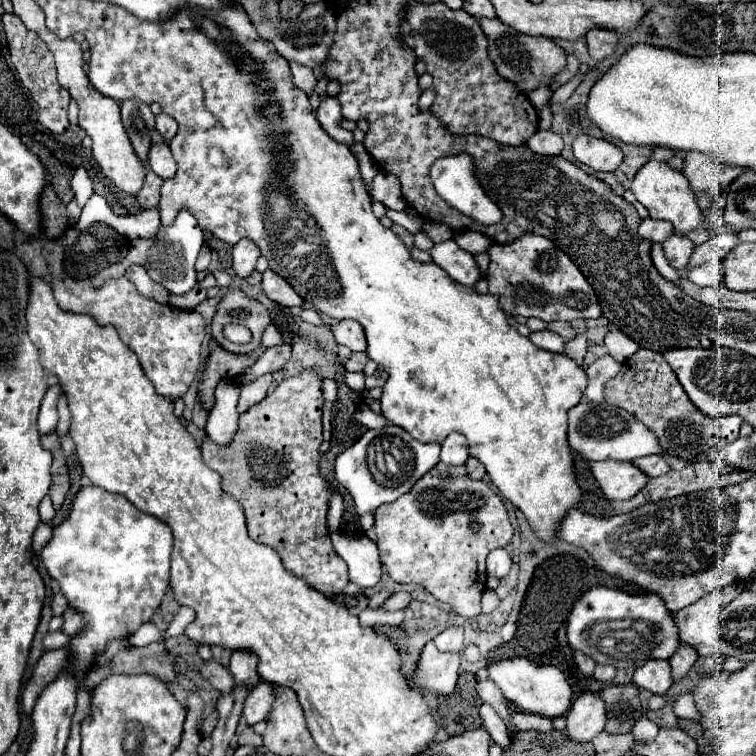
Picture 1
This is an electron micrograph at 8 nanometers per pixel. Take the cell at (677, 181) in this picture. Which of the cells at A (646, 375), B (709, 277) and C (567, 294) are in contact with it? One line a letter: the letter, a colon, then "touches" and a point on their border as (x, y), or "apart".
A: apart
B: apart
C: apart

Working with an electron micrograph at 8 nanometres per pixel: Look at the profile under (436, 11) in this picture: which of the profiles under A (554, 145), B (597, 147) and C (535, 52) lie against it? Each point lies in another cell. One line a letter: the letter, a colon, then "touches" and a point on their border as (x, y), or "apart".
A: touches (530, 136)
B: apart
C: touches (495, 65)

